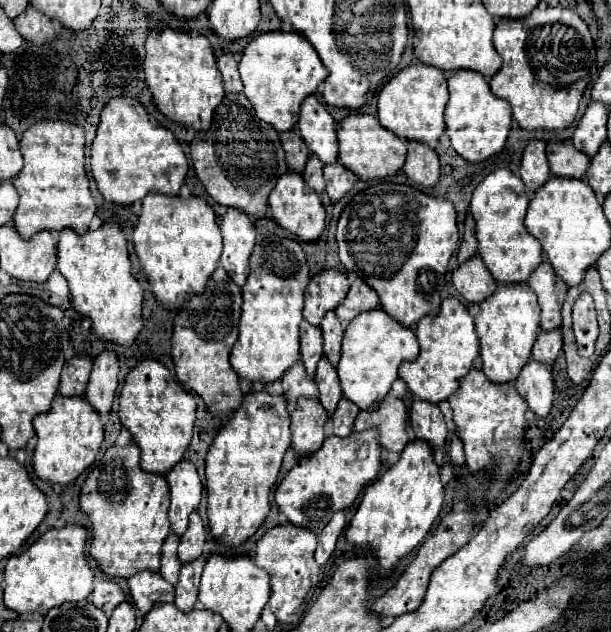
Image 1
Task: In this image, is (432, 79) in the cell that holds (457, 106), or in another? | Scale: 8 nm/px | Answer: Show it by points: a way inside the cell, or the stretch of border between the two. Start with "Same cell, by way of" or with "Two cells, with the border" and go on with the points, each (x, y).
Two cells, with the border (445, 134), (445, 108), (449, 101), (447, 75)

